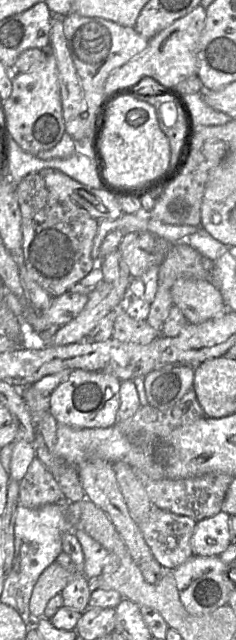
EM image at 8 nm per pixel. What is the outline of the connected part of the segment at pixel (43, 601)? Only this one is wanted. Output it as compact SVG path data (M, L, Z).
M57 561L51 563L39 576L30 599L30 613L35 620L44 617L51 598L67 586L77 573L63 568Z

